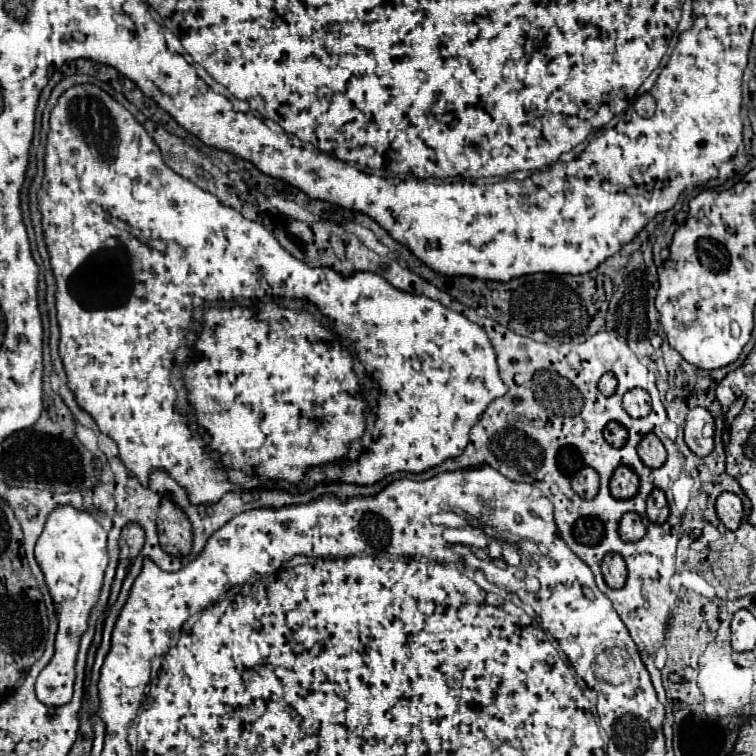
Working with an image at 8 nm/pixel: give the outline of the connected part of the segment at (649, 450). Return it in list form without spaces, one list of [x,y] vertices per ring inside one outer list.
[[[653,433],[643,437],[643,441],[637,445],[637,453],[639,453],[643,465],[647,465],[649,469],[659,469],[667,461],[667,451]]]

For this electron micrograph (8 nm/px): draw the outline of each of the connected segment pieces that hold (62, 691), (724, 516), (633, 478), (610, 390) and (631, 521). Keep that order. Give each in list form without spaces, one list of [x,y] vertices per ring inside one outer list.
[[[69,505],[57,507],[51,511],[47,525],[35,545],[35,559],[45,575],[47,589],[53,597],[59,631],[55,639],[55,655],[49,665],[37,677],[37,699],[43,705],[59,707],[71,701],[73,697],[73,681],[75,681],[75,661],[79,651],[79,639],[87,631],[89,613],[95,607],[103,575],[107,569],[107,533],[105,529],[93,519],[93,515],[77,511]]]
[[[721,493],[715,503],[717,515],[727,529],[737,529],[743,517],[743,503],[735,493]]]
[[[621,465],[611,477],[611,495],[615,499],[631,499],[639,489],[639,477],[633,469]]]
[[[605,373],[605,375],[601,377],[601,381],[599,381],[599,391],[601,391],[605,397],[611,397],[611,395],[615,393],[615,389],[617,389],[617,379],[615,379],[615,375],[613,375],[613,373]]]
[[[625,513],[619,523],[619,535],[623,541],[639,541],[645,535],[647,527],[637,513]]]

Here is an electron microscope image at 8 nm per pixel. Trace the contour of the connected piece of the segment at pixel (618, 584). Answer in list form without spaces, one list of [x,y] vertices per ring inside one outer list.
[[[607,553],[605,559],[601,561],[601,571],[603,579],[611,589],[621,589],[627,581],[627,567],[621,555],[617,553]]]

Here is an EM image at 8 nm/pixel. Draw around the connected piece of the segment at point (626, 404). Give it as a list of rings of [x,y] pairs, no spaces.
[[[631,389],[623,395],[623,409],[629,417],[647,417],[651,413],[651,397],[643,389]]]

